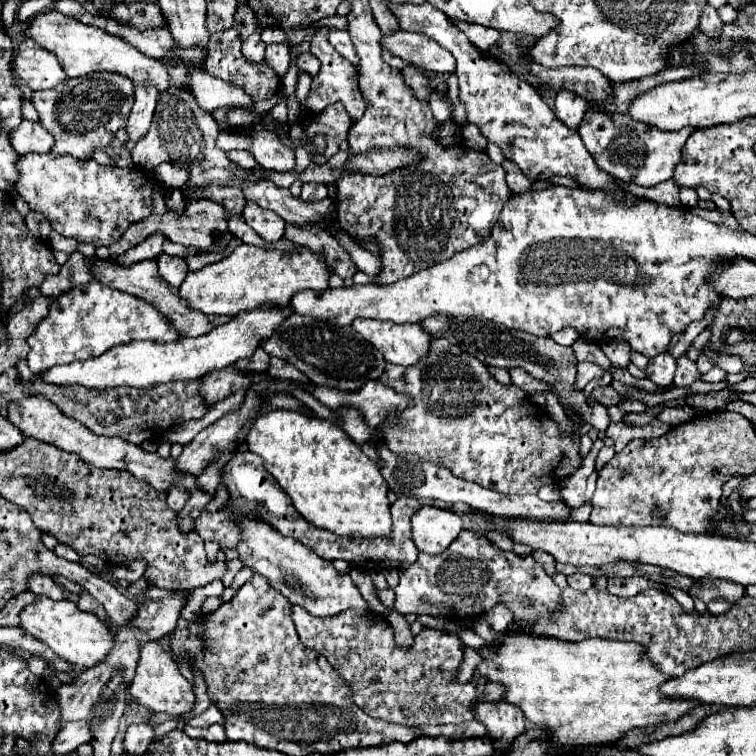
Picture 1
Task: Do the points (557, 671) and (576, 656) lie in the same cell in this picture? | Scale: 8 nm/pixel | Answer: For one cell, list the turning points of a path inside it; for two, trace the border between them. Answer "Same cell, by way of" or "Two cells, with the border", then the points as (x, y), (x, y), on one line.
Same cell, by way of (566, 664)

